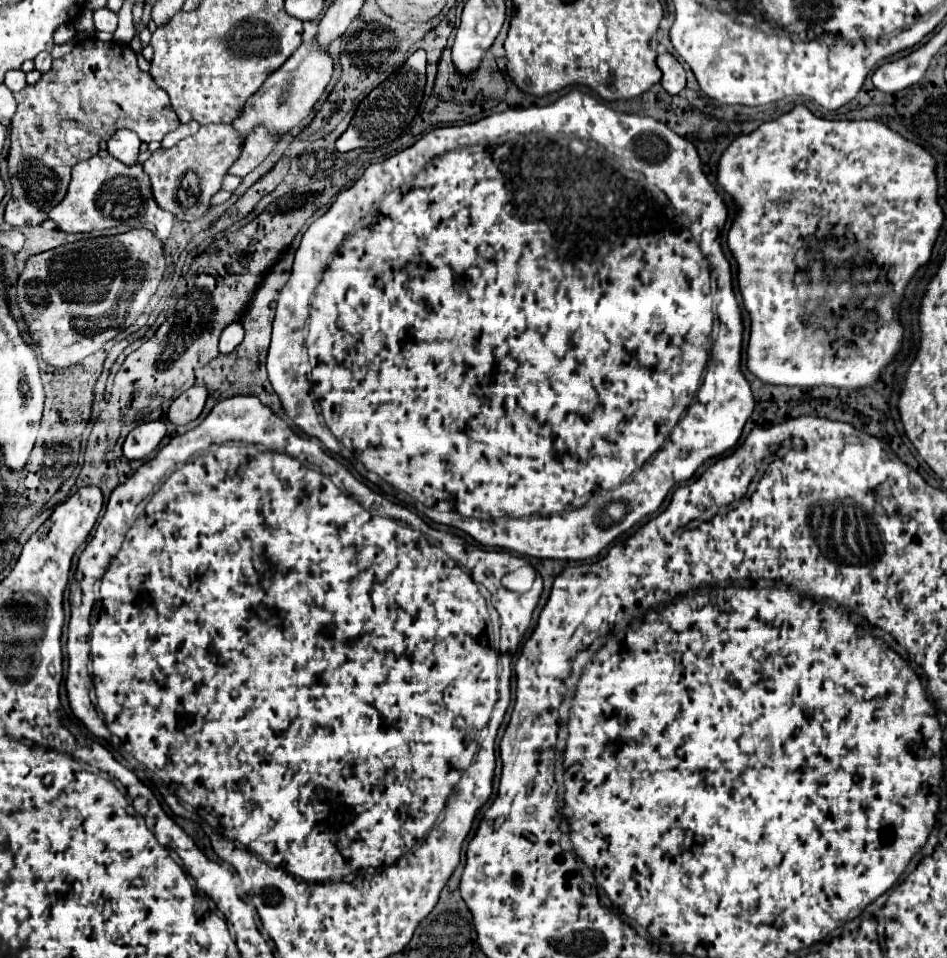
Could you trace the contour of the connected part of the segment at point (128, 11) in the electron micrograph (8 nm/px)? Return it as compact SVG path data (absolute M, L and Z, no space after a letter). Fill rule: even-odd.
M124 3L120 13L118 13L118 29L114 31L114 41L118 43L124 43L128 45L132 41L132 37L136 35L136 29L134 29L134 23L132 23L132 7L134 3Z

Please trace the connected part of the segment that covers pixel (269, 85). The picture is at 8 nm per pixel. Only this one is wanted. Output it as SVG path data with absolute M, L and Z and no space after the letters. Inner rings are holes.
M316 39L302 43L292 53L292 57L278 71L274 71L272 77L268 77L264 81L264 85L258 89L258 93L246 101L244 113L232 125L236 127L236 131L242 137L246 137L246 133L256 125L266 125L274 133L276 131L288 133L292 127L296 127L304 117L308 117L312 113L314 105L318 103L318 99L326 91L328 83L332 81L332 73L334 73L334 61L332 61L328 49L322 49L316 43Z

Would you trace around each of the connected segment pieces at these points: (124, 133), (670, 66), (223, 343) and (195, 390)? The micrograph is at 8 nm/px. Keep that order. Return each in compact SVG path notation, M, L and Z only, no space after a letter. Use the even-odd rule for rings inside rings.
M120 129L112 135L108 141L108 153L126 163L126 165L136 165L138 163L138 153L140 153L140 137L128 129Z
M666 53L666 55L658 55L658 67L662 71L662 87L670 93L670 95L678 95L684 87L686 87L686 75L682 65L676 61L674 55Z
M232 323L222 331L220 337L220 353L232 353L244 339L244 329L240 323Z
M204 385L190 387L184 391L168 409L168 421L174 425L186 425L200 417L204 403L208 399L208 389Z

